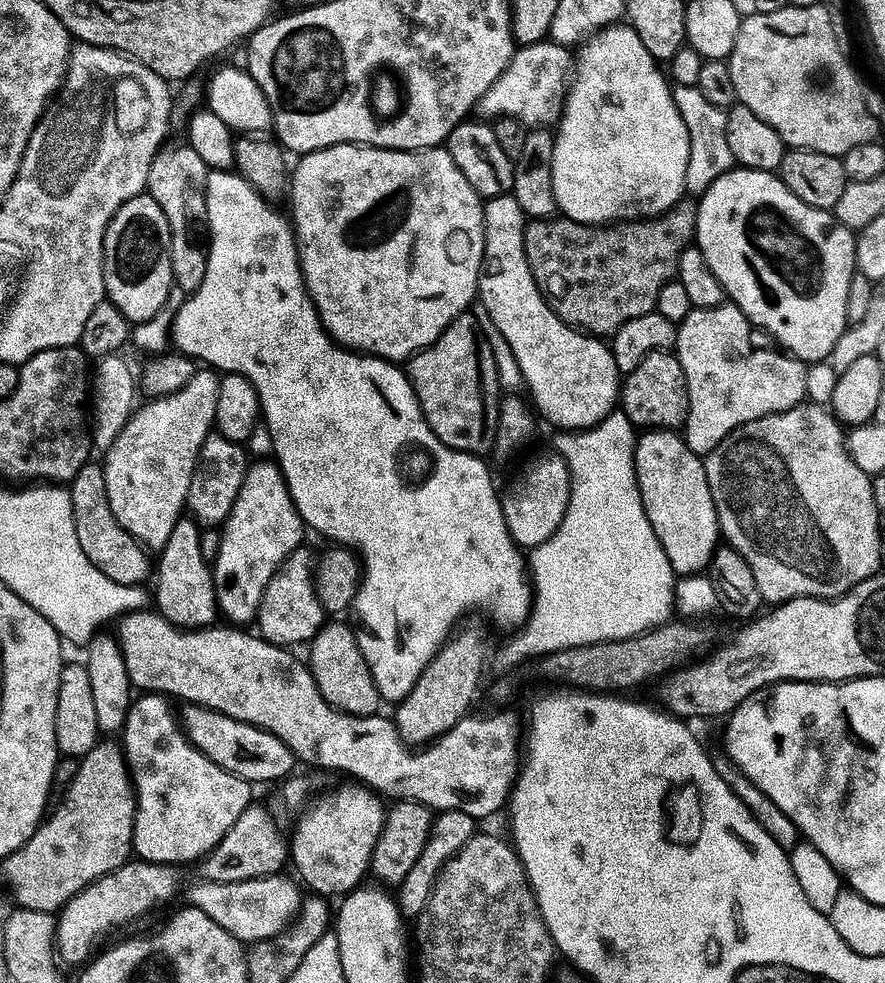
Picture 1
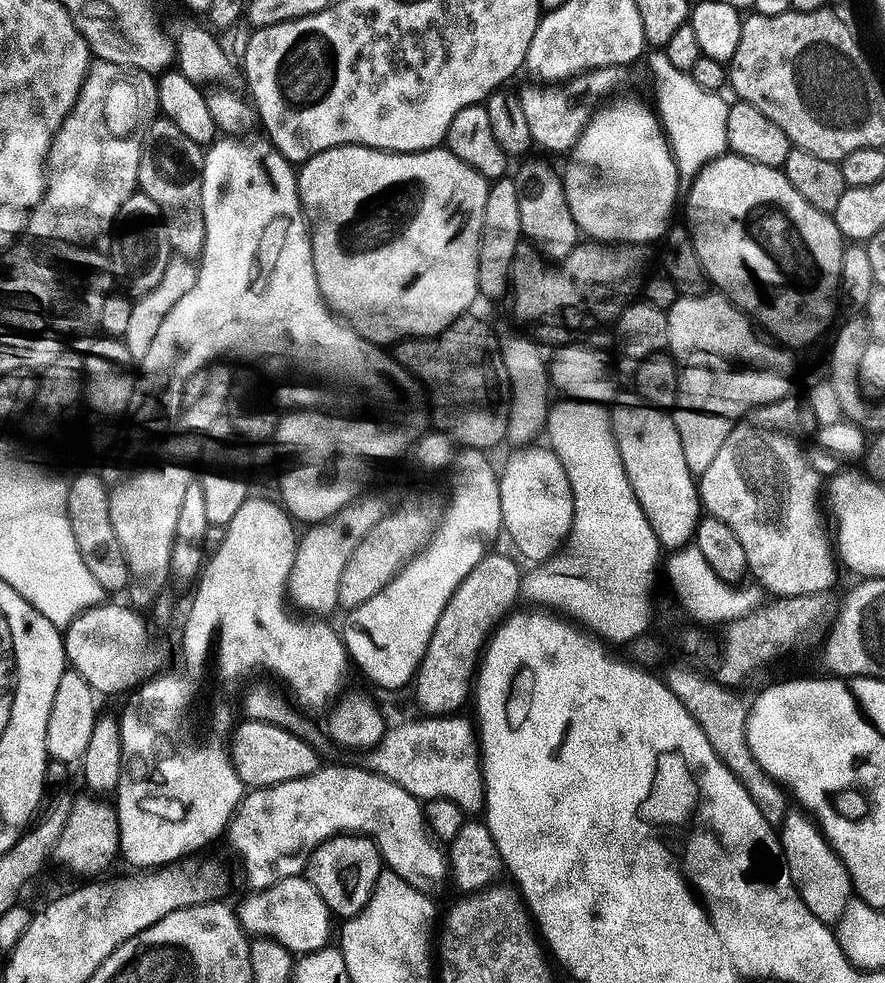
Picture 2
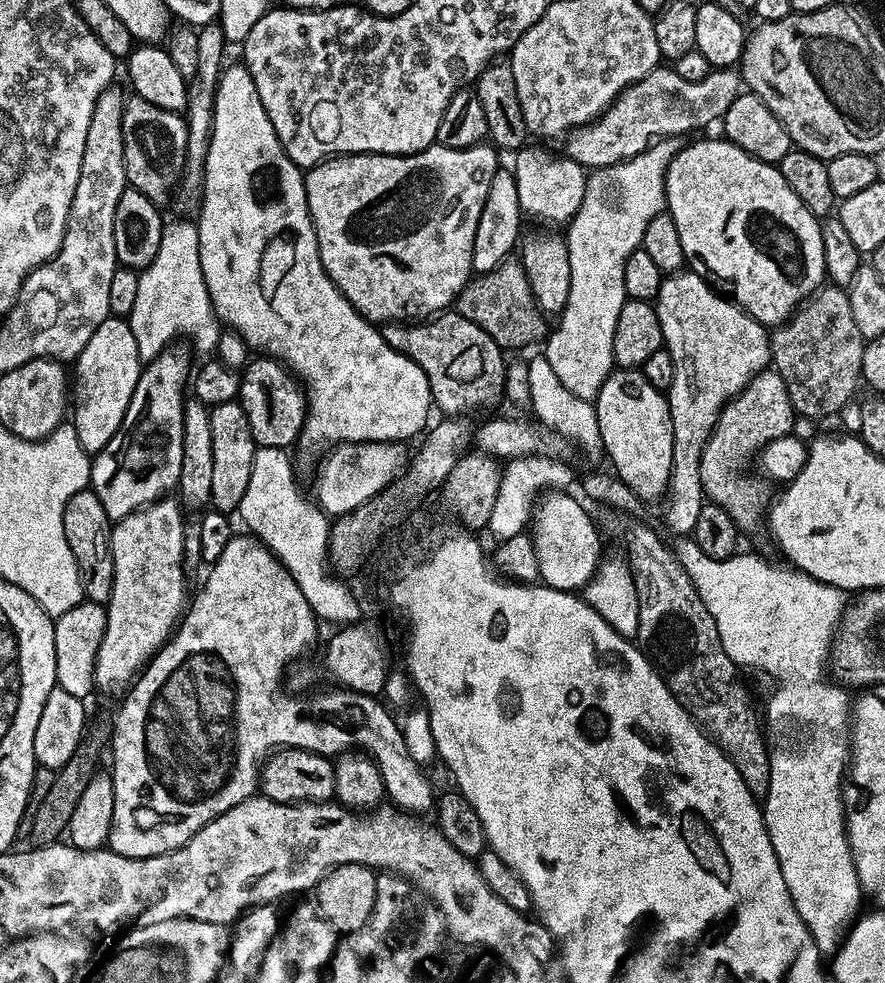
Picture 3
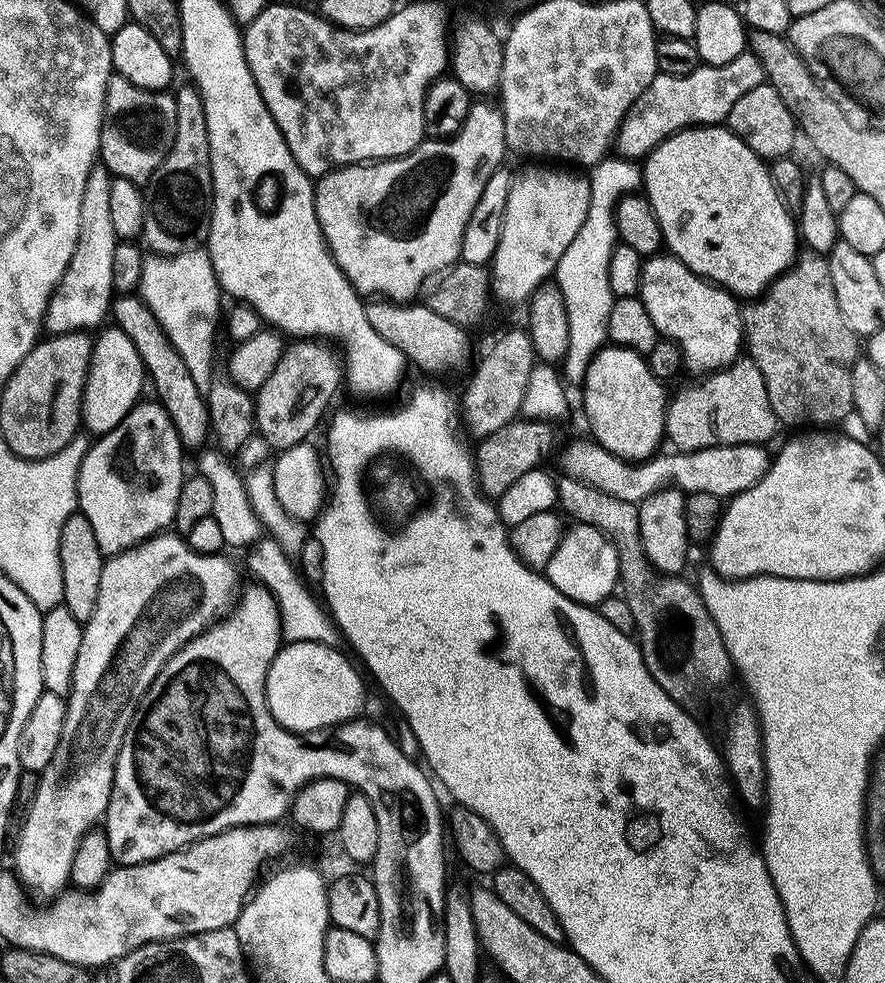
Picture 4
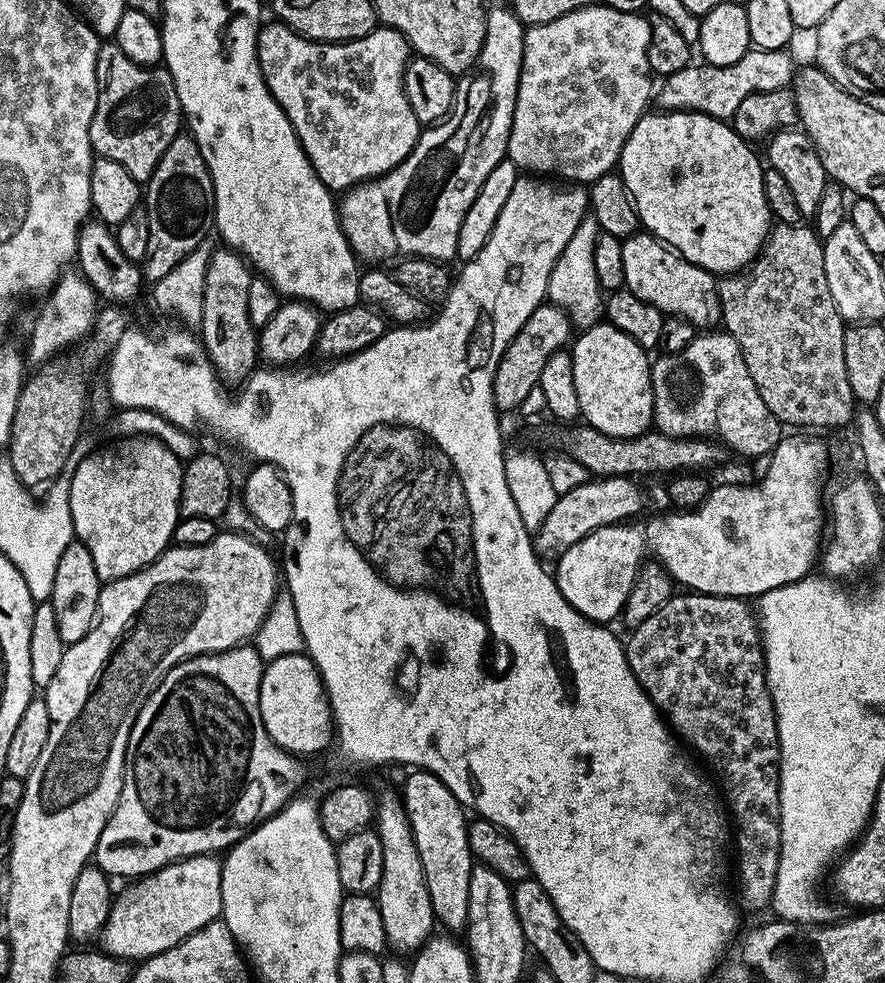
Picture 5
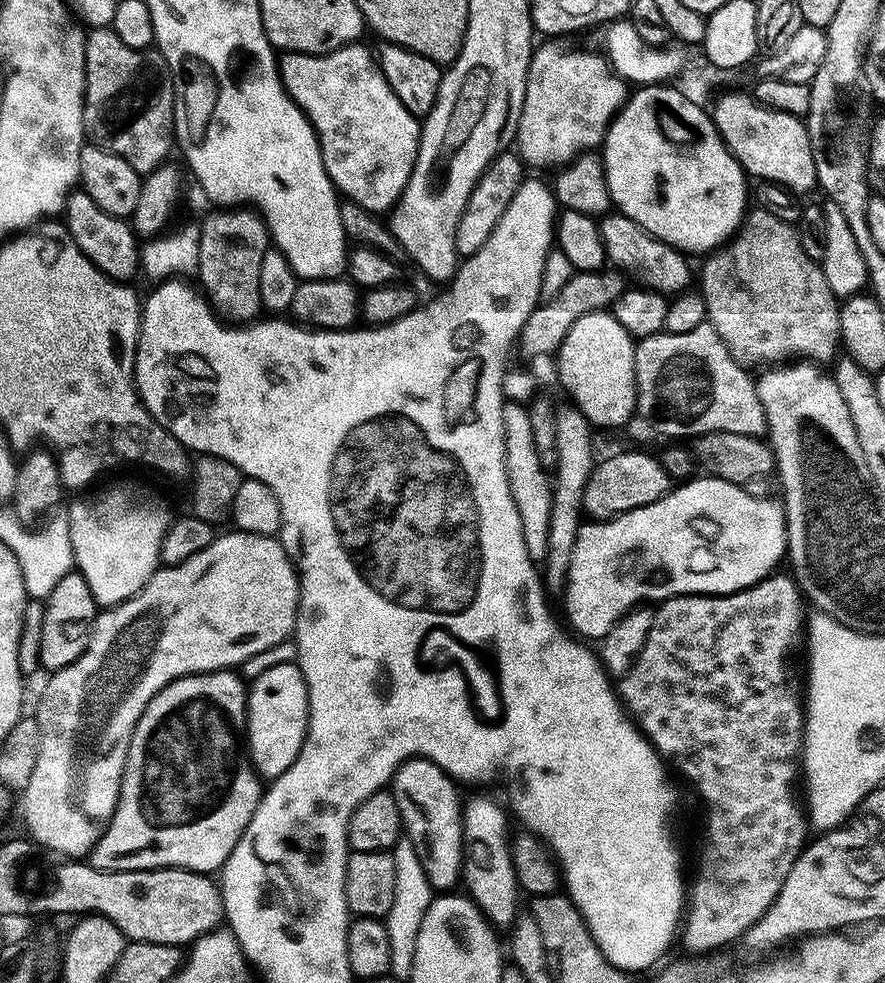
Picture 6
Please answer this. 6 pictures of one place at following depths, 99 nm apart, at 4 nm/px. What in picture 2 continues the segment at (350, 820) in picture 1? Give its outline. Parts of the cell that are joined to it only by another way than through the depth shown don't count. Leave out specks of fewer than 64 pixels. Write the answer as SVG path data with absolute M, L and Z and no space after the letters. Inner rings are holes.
M336 836L317 848L308 859L306 879L322 894L322 902L341 921L352 920L372 901L380 878L386 871L384 857L380 855L374 840L359 836Z

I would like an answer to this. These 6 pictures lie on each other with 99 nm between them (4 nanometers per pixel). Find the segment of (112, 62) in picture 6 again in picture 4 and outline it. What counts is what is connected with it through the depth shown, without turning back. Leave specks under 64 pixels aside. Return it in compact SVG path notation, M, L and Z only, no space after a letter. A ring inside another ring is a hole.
M113 75L106 90L99 155L103 167L107 168L113 177L141 186L147 185L170 155L177 129L178 110L175 95L171 91L142 89L124 76Z

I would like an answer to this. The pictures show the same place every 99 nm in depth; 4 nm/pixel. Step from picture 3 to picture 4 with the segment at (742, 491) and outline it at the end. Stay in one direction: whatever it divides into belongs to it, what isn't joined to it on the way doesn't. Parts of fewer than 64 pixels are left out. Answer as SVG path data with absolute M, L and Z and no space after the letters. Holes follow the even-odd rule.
M741 358L735 364L728 368L723 368L721 372L713 372L705 375L701 384L696 384L693 388L684 388L680 393L671 397L668 406L668 426L666 429L666 436L669 441L673 440L676 443L674 446L676 452L701 452L702 450L710 450L717 448L717 446L726 446L727 444L759 444L761 446L767 445L767 440L772 440L776 436L776 428L778 429L778 421L774 410L771 408L770 394L767 393L766 378L762 376L762 370L758 370L758 366L750 358Z

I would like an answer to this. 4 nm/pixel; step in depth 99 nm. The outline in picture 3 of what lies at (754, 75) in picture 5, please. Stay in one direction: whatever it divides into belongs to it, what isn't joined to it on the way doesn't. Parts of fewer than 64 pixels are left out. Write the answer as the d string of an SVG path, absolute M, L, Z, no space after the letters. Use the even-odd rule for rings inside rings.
M661 66L649 74L644 81L640 81L626 89L615 104L589 127L574 131L567 137L567 159L578 162L585 170L599 170L602 168L617 168L619 164L627 164L639 160L646 152L662 140L682 138L686 132L694 132L698 128L708 128L712 123L723 121L724 115L734 106L734 102L742 94L742 77L736 70L716 70L706 78L706 82L686 82L678 78L675 70L668 66Z

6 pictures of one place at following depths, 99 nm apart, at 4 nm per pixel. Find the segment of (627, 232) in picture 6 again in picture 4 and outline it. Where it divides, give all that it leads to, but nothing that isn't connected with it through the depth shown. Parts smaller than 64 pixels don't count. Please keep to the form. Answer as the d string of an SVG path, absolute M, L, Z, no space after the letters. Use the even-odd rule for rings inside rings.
M661 254L645 259L644 273L640 283L638 297L650 310L650 318L654 318L654 326L665 340L673 340L682 350L687 371L711 374L721 372L741 359L746 348L744 339L744 313L737 297L726 289L719 287L700 276L696 276L687 266L671 254Z

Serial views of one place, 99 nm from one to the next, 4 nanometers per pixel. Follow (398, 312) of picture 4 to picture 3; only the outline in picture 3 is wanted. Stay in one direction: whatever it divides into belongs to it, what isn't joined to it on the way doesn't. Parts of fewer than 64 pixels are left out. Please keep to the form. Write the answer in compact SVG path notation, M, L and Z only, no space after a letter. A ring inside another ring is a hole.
M449 310L435 318L429 319L427 322L405 322L403 324L385 324L382 328L384 341L393 348L398 354L402 354L406 358L410 358L410 362L414 362L418 366L422 366L422 370L426 374L426 378L430 382L430 390L432 391L431 403L437 404L444 411L443 415L448 418L472 418L475 412L484 412L487 408L492 408L504 396L504 387L508 384L508 368L504 365L505 349L498 346L498 342L494 342L494 338L490 338L490 334L486 334L486 330L482 330L482 326L474 326L474 322L470 322L466 318L462 318L459 312Z

